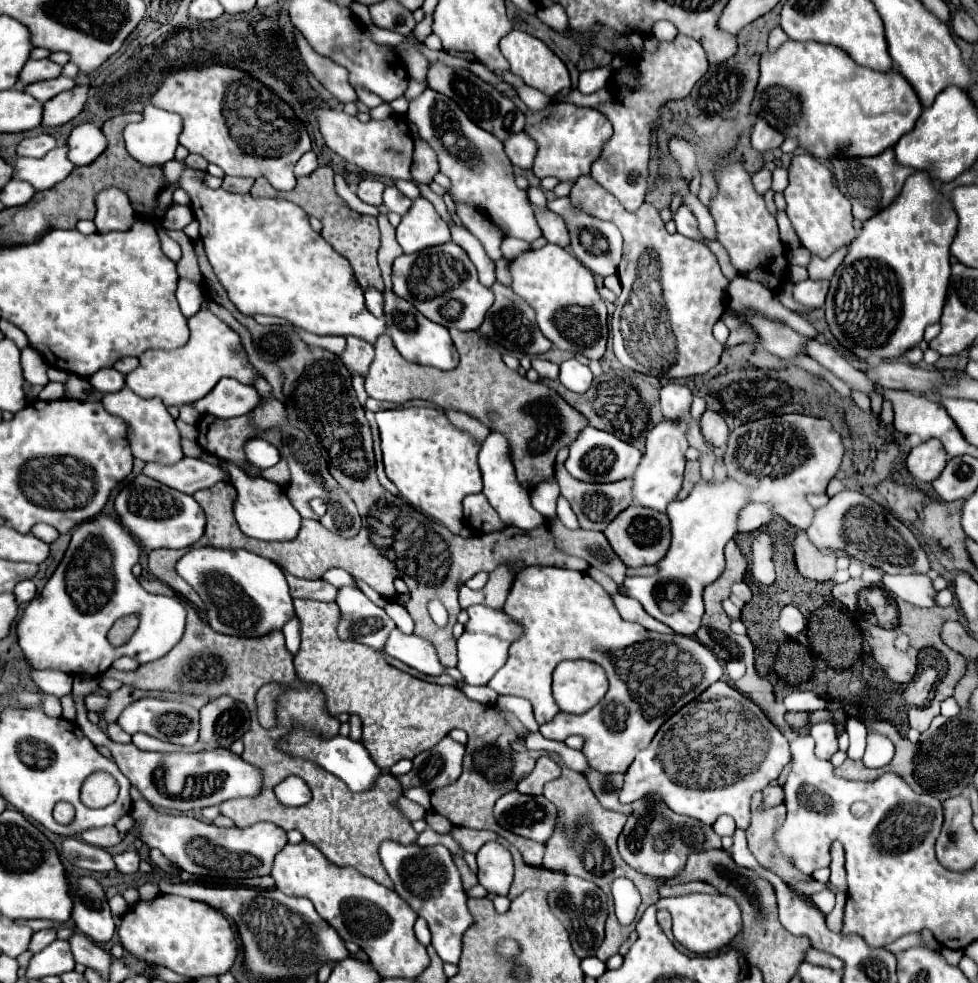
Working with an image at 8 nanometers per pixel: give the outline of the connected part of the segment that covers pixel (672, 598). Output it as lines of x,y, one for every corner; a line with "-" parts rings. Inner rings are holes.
732,479
726,481
714,481
714,483
698,483
692,493
684,501
672,501
668,505
668,519
672,525
672,543
662,561
656,563
658,571
652,577
628,577
624,581
624,587
630,597
638,599
648,615
654,619
666,623
674,629
678,635
692,637
698,627
700,619
704,615
704,603
702,603
702,591
708,583
714,583
716,577
724,569
724,545
734,537
736,533
736,517
738,509
742,509
748,503
748,489

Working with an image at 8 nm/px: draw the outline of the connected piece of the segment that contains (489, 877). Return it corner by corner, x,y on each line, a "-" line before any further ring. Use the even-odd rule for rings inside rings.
496,841
484,843
476,853
478,883
490,895
508,895
512,883
512,855

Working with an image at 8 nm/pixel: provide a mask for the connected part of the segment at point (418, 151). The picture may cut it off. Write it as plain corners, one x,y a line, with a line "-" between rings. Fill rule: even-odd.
422,139
416,141
410,173
416,183
424,183
424,185
430,185
434,175
438,173
438,159
434,157
434,151
430,151
430,145
426,145

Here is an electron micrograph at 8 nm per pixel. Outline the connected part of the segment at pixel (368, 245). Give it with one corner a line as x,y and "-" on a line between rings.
318,167
314,173
306,177
298,177
298,183
292,191
276,191
266,179
256,179
250,195
254,197
274,197
274,199
286,199
296,205
300,205
310,217
316,217
322,221
322,237
332,245
334,251
338,251
342,257
348,259
348,263
354,269
354,277
360,287
376,287
384,289
382,275
377,263
378,247
380,247
380,231
378,231
378,222
376,217
362,217
356,213
350,213
340,197
334,193
334,171
330,167

